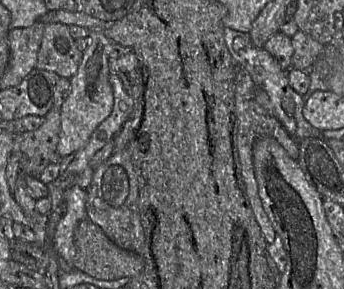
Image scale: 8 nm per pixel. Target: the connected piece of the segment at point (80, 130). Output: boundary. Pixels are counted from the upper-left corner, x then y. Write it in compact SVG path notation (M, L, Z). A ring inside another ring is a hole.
M89 31L89 45L83 51L81 64L70 78L70 94L61 106L61 131L57 152L63 158L84 148L98 125L113 108L113 90L109 81L109 53L113 43L101 31Z

